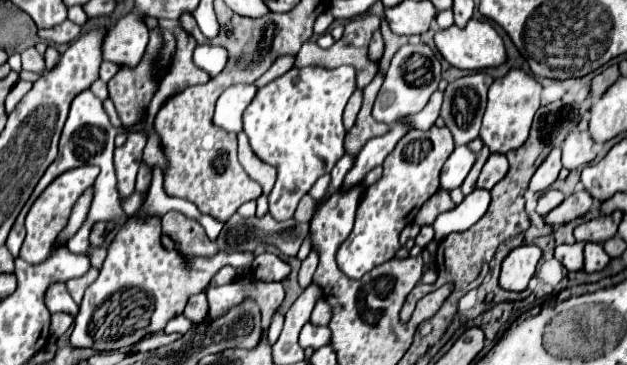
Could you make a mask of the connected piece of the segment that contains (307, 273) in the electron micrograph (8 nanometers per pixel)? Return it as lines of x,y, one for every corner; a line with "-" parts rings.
312,249
310,255
308,255
308,259
302,261
302,267
300,267
300,273
298,273
298,283
300,283
302,289
306,289
306,287
312,283
312,277
314,277
316,265
318,265
318,255
316,255
314,249

